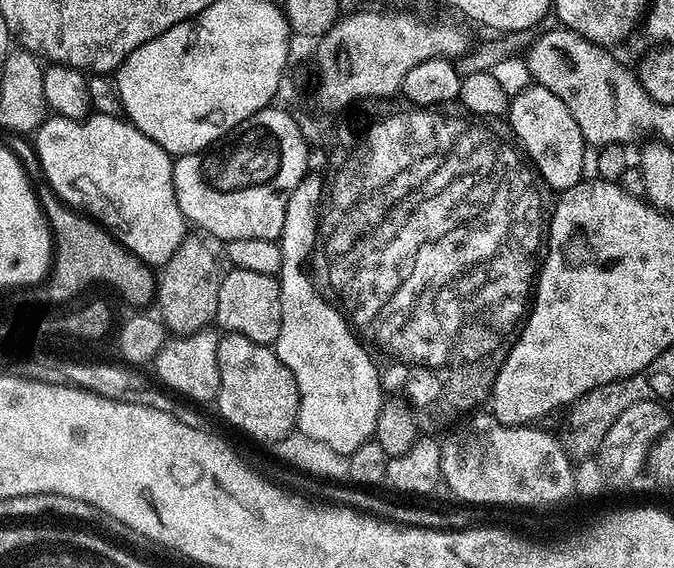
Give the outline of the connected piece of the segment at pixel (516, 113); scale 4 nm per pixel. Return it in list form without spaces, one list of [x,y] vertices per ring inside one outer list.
[[[533,83],[531,87],[524,88],[517,96],[515,93],[511,97],[507,123],[512,123],[512,132],[520,139],[519,147],[523,155],[549,189],[573,188],[584,179],[582,156],[585,142],[582,130],[578,130],[578,122],[574,122],[574,117],[570,115],[570,110],[566,110],[562,98],[550,94],[550,90],[546,90],[541,84]]]

